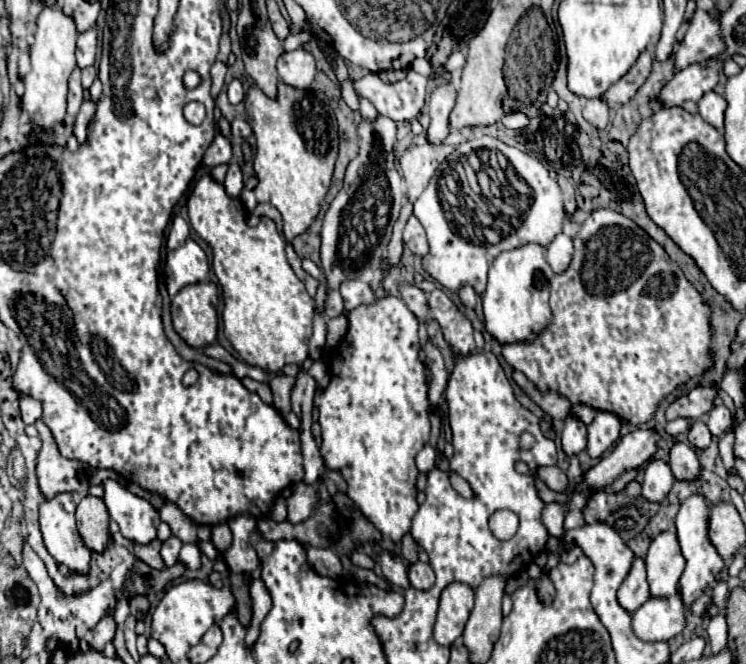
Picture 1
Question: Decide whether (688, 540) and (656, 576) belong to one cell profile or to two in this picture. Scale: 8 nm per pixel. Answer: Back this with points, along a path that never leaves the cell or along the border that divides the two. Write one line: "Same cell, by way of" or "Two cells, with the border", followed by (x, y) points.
Two cells, with the border (674, 530), (683, 553), (683, 558), (686, 560), (685, 569), (683, 574), (681, 574), (681, 578), (679, 578), (679, 593)

